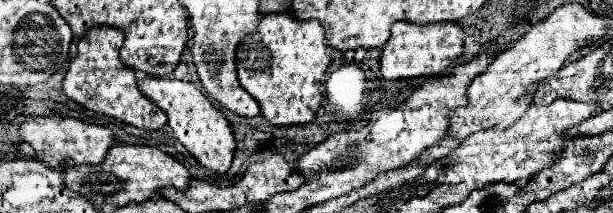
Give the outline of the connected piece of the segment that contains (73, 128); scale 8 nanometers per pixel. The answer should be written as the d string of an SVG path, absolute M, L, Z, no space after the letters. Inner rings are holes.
M30 117L20 125L20 137L22 141L30 143L36 159L42 161L48 167L56 169L68 169L76 165L100 165L104 161L104 155L108 155L108 149L118 143L114 139L114 133L108 127L86 123L82 119L72 117Z

